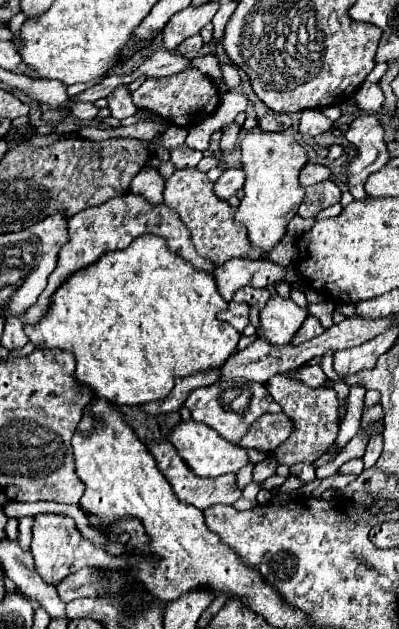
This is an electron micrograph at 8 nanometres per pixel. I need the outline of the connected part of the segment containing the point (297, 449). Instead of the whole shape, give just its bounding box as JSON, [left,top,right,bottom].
[265,375,339,465]

